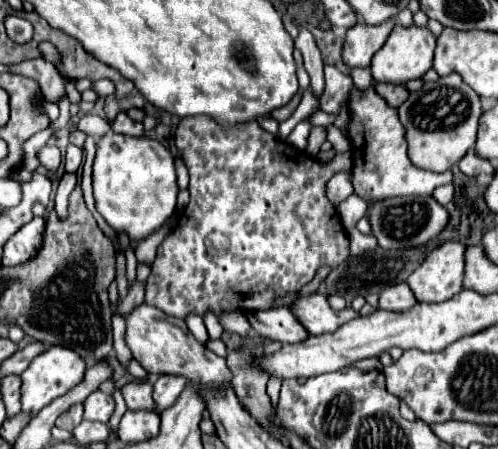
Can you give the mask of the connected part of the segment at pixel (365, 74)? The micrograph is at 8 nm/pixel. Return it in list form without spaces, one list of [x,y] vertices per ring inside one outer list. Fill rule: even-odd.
[[[358,68],[358,72],[350,72],[350,76],[358,90],[366,90],[372,84],[372,76],[370,76],[368,68]]]

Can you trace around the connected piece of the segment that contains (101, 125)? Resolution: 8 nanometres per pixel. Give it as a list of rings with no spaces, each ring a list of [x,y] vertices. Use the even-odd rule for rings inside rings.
[[[86,114],[86,116],[82,116],[82,118],[80,118],[78,128],[80,128],[80,130],[88,128],[88,130],[84,130],[84,132],[88,132],[88,134],[96,130],[96,134],[92,134],[92,138],[96,138],[96,140],[98,140],[98,136],[104,136],[106,132],[110,132],[110,122],[106,122],[106,120],[104,120],[104,118],[100,118],[100,116]]]

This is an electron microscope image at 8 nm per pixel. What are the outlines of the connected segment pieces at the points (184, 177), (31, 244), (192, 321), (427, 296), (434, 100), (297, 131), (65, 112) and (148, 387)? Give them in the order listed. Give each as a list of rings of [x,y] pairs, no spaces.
[[[176,158],[176,173],[177,173],[177,183],[180,190],[186,190],[189,186],[189,173],[188,169],[184,168],[184,164]]]
[[[34,218],[26,226],[22,226],[4,246],[4,266],[18,266],[34,258],[34,252],[38,252],[42,244],[42,228],[44,218]]]
[[[188,314],[186,318],[184,318],[184,322],[186,322],[186,326],[188,326],[188,330],[194,334],[194,338],[198,340],[198,342],[206,342],[208,340],[208,332],[206,332],[206,326],[204,326],[204,322],[202,322],[202,318],[198,316],[198,314]]]
[[[446,242],[406,278],[418,302],[444,302],[462,290],[464,244]]]
[[[450,74],[444,78],[438,78],[436,82],[422,84],[416,92],[410,92],[410,96],[404,100],[404,104],[398,108],[400,122],[406,128],[406,142],[408,142],[408,156],[414,166],[430,170],[430,172],[446,172],[458,160],[474,146],[476,142],[476,128],[478,128],[478,118],[482,114],[480,106],[480,96],[466,84],[462,84],[462,78],[458,74]]]
[[[302,120],[294,130],[292,130],[292,134],[288,136],[288,144],[292,144],[294,148],[300,148],[300,150],[304,150],[306,148],[306,140],[308,140],[308,134],[310,134],[310,122],[308,120]]]
[[[63,97],[58,102],[58,106],[60,108],[60,118],[58,118],[56,122],[52,122],[52,124],[50,124],[54,130],[60,130],[60,128],[64,128],[64,126],[68,124],[68,120],[70,120],[70,100],[68,97]]]
[[[136,380],[120,388],[128,410],[152,410],[152,384]]]

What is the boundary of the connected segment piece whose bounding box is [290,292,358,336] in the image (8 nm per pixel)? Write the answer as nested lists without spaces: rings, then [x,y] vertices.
[[[314,292],[310,296],[300,296],[292,306],[292,314],[298,318],[298,322],[310,332],[312,336],[334,332],[342,324],[350,322],[350,318],[358,316],[352,308],[344,308],[340,312],[332,310],[326,296],[322,292]]]

